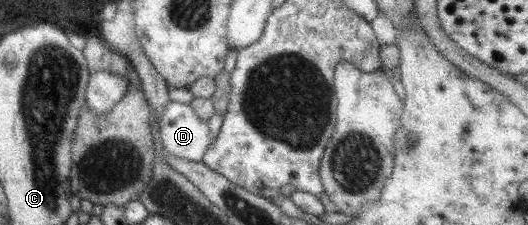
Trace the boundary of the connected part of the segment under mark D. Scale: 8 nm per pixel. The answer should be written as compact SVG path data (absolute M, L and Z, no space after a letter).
M168 101L159 117L158 135L165 153L186 161L202 160L210 144L207 121L201 121L188 103Z

